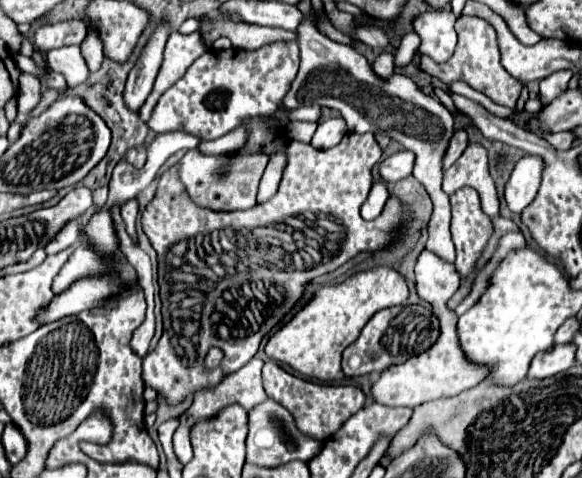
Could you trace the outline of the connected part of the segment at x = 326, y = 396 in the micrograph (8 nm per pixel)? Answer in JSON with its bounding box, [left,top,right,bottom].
[262,361,366,441]

